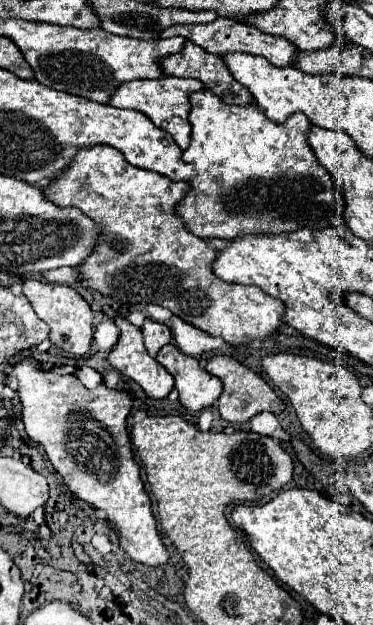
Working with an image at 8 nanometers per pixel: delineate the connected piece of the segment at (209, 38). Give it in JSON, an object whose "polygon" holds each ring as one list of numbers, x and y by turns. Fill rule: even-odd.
{"polygon":[[217,17,211,23,205,25,173,25,171,27,171,37,181,35,187,41,203,47,207,53,213,55,225,55,225,53,251,53,251,55,261,55,265,57,269,63,277,65,277,67,287,67,293,65,295,61,295,45,291,45,289,41,283,41,283,37,275,37,275,35,265,35,259,29,255,29,253,25,247,25,243,21,231,21,227,17]]}

